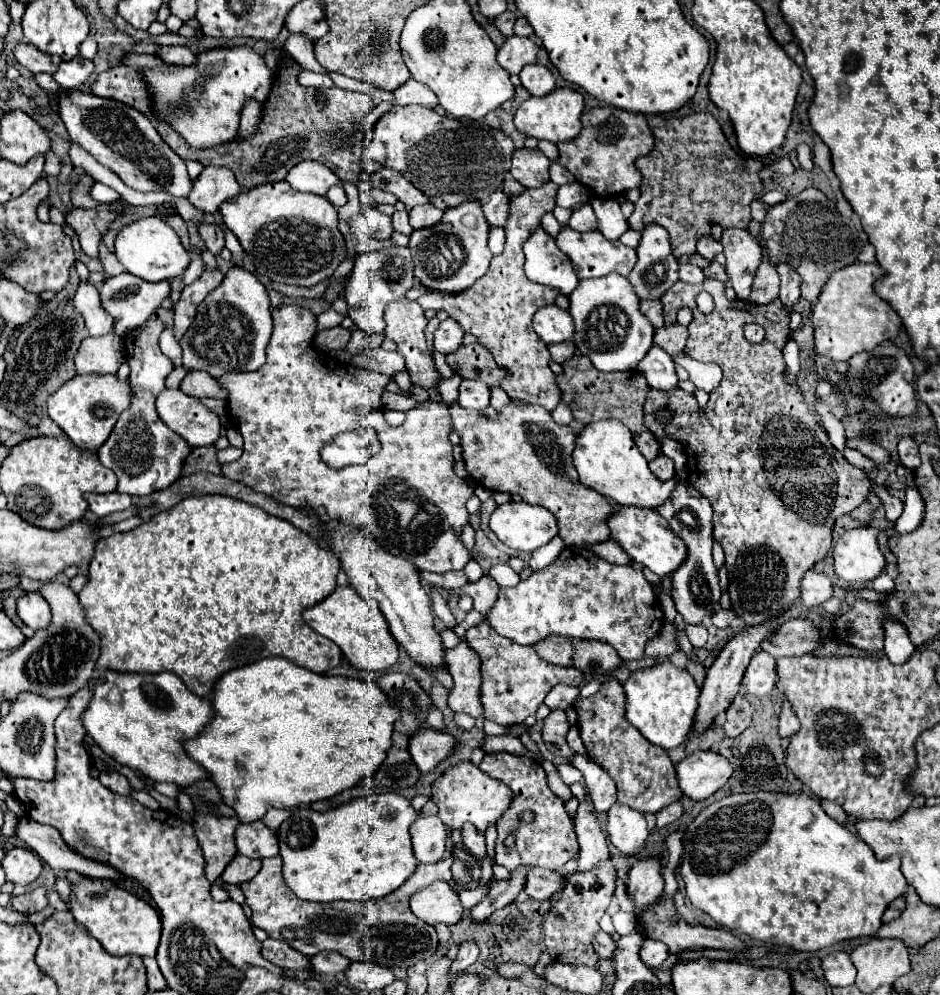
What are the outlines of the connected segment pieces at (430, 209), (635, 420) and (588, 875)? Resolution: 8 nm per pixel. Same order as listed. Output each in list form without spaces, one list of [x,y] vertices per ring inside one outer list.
[[[423,204],[423,206],[415,206],[411,212],[411,226],[417,230],[417,228],[427,228],[427,226],[433,226],[441,220],[443,212],[439,208],[435,208],[433,204]]]
[[[575,354],[571,360],[563,364],[563,374],[557,376],[557,384],[561,388],[561,398],[571,406],[575,420],[579,420],[583,426],[587,422],[603,420],[603,418],[621,418],[621,422],[633,432],[635,444],[639,446],[641,454],[647,458],[647,462],[655,460],[659,444],[655,442],[655,436],[647,430],[643,424],[643,402],[649,392],[647,380],[637,372],[623,372],[623,374],[603,374],[587,362],[581,354]]]
[[[609,860],[601,862],[593,870],[576,872],[568,878],[565,890],[559,894],[555,902],[551,902],[551,910],[545,918],[545,946],[549,956],[555,962],[565,962],[571,966],[597,966],[599,956],[593,950],[591,938],[599,932],[599,918],[605,914],[613,892],[615,892],[615,868]]]

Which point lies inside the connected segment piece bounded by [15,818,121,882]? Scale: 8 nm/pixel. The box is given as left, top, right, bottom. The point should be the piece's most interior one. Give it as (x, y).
(46, 841)

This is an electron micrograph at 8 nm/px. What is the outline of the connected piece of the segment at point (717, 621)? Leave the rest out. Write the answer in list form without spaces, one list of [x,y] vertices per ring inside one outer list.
[[[717,608],[715,614],[711,614],[711,622],[713,622],[717,628],[727,628],[733,618],[735,618],[735,614],[733,614],[731,610],[721,610],[721,608]]]

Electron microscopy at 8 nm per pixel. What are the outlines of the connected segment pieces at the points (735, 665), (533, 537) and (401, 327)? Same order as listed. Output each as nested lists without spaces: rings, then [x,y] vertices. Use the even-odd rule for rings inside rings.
[[[765,622],[763,626],[745,628],[743,632],[739,632],[735,638],[731,638],[731,640],[725,644],[725,648],[721,650],[721,654],[719,654],[717,660],[713,662],[713,666],[707,670],[707,678],[705,678],[705,684],[703,684],[701,696],[699,696],[699,708],[697,708],[697,714],[695,714],[693,728],[691,728],[693,734],[705,732],[707,728],[711,728],[715,716],[717,716],[719,712],[725,712],[725,710],[731,706],[731,700],[733,700],[735,694],[739,692],[739,684],[741,684],[743,672],[745,672],[751,656],[759,650],[759,644],[761,644],[763,640],[767,640],[773,632],[775,632],[775,628],[771,626],[771,622]]]
[[[507,502],[495,508],[489,520],[493,534],[513,550],[533,552],[557,534],[555,516],[543,506]]]
[[[399,298],[395,302],[391,302],[391,306],[387,306],[387,314],[385,314],[385,336],[393,338],[393,342],[397,344],[397,352],[405,358],[405,368],[411,376],[411,384],[421,386],[423,390],[431,390],[437,388],[443,378],[435,366],[435,360],[427,348],[427,340],[425,340],[425,326],[427,320],[423,316],[423,308],[415,302],[415,300],[407,300],[407,298]]]

